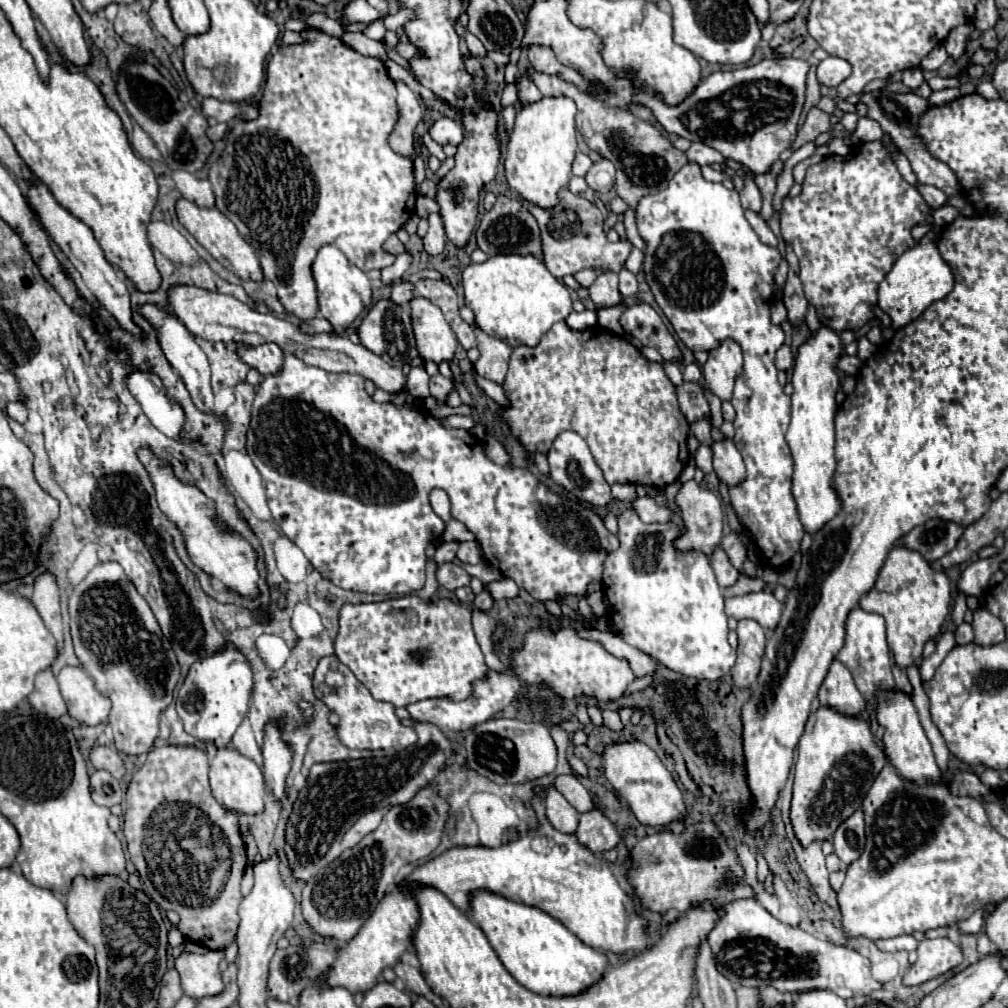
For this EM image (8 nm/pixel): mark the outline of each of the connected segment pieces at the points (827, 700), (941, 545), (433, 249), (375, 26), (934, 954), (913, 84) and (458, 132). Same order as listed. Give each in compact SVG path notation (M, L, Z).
M838 660L832 662L828 676L820 686L818 698L822 706L828 706L844 716L860 716L860 712L866 708L866 702L860 696L852 674Z
M928 520L926 524L916 526L908 534L904 534L902 544L908 550L920 552L928 562L934 562L956 546L962 532L964 530L954 522Z
M430 214L430 216L428 216L428 222L430 222L430 230L428 230L428 234L422 238L424 250L426 250L430 256L438 256L438 254L444 250L444 244L446 244L444 224L442 224L442 220L440 220L440 214Z
M376 20L376 22L372 22L372 24L364 30L364 34L366 34L368 38L372 38L372 40L382 40L384 34L386 34L386 28L384 28L382 20Z
M936 938L936 940L922 940L918 946L918 958L914 966L904 974L904 986L918 986L932 978L946 974L948 970L956 968L962 962L962 948L952 942L950 938Z
M908 68L908 70L904 70L904 72L902 72L902 82L904 82L904 86L908 86L910 90L920 88L920 84L924 82L922 70L920 70L920 68Z
M442 116L440 120L434 120L430 126L428 126L428 134L432 140L436 140L440 146L444 144L454 144L458 146L464 138L464 132L460 128L460 122L452 120L452 118L446 118Z

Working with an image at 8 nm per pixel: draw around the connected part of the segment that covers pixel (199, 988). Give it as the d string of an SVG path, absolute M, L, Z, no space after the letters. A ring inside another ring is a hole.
M210 950L206 954L180 954L176 958L176 970L188 998L198 1002L206 996L218 996L224 990L218 970L218 962L222 958L222 950Z

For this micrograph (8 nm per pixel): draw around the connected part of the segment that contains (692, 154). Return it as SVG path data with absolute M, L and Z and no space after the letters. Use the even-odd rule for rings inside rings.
M692 142L692 146L688 148L686 156L688 156L688 162L694 162L698 166L714 164L714 162L718 162L718 158L724 158L724 156L720 156L720 152L716 152L714 148L708 148L702 142Z

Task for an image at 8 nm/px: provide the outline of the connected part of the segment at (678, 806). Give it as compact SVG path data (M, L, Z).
M622 742L610 744L602 756L604 772L608 782L614 786L616 794L624 798L634 812L634 816L644 826L670 826L674 822L684 822L686 804L682 798L682 790L674 782L672 774L660 762L654 750L650 750L644 742Z

